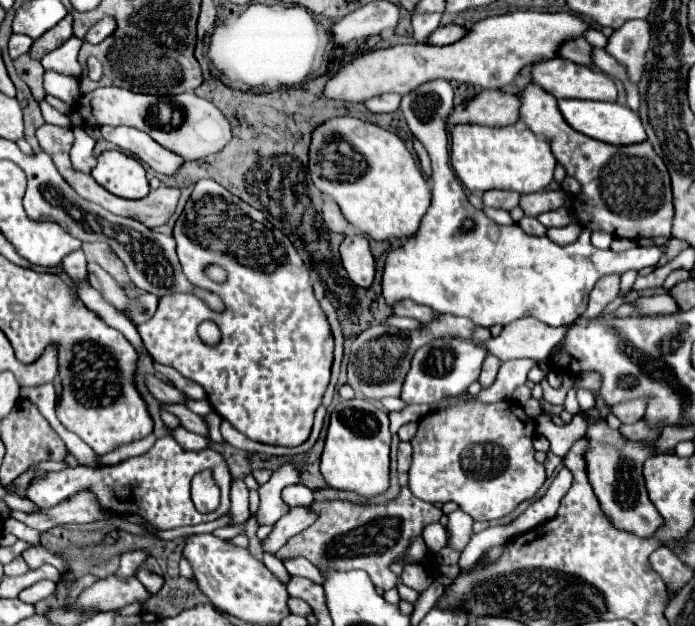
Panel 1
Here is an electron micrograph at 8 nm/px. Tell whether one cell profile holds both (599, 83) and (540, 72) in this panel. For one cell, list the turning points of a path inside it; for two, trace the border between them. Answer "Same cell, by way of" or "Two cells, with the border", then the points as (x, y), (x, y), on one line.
Same cell, by way of (591, 85), (549, 81)

